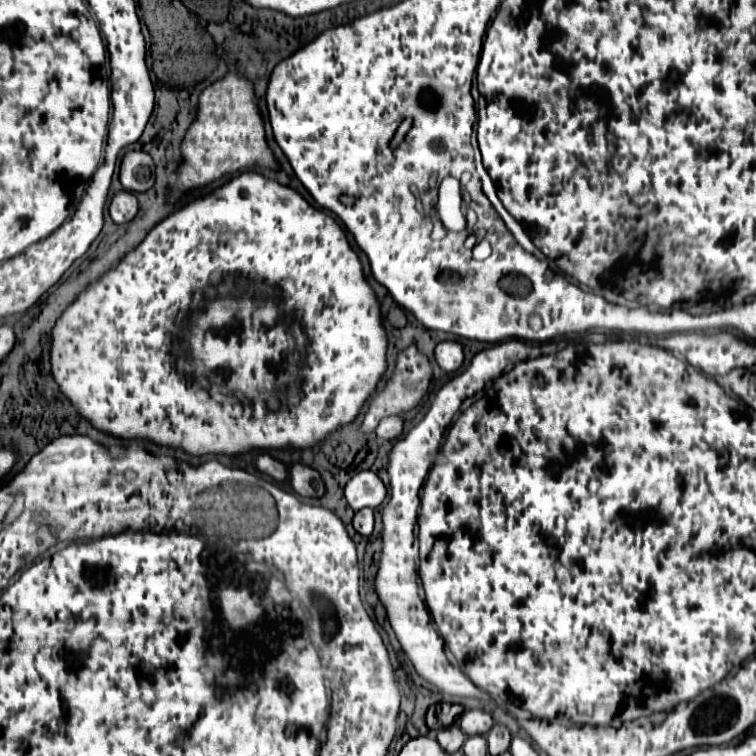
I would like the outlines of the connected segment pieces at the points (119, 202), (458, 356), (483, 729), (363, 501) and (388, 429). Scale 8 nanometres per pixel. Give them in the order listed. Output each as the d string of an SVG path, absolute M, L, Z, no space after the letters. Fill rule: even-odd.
M118 191L112 197L108 211L114 223L128 223L138 213L138 199L130 191Z
M440 341L440 343L436 345L434 357L436 357L436 363L438 363L446 373L458 371L458 369L462 367L462 361L464 361L462 345L456 343L456 341Z
M472 709L472 711L464 711L462 713L462 717L458 719L458 725L462 727L462 731L466 735L476 735L476 733L478 735L486 735L492 729L494 721L486 711Z
M360 471L348 481L348 485L344 489L344 495L346 495L348 505L354 511L360 511L364 507L374 509L384 501L386 487L384 487L384 483L380 481L380 477L376 473Z
M392 415L380 421L380 425L376 427L376 435L384 437L384 439L394 439L396 435L402 433L402 425L404 425L404 417L402 415Z

